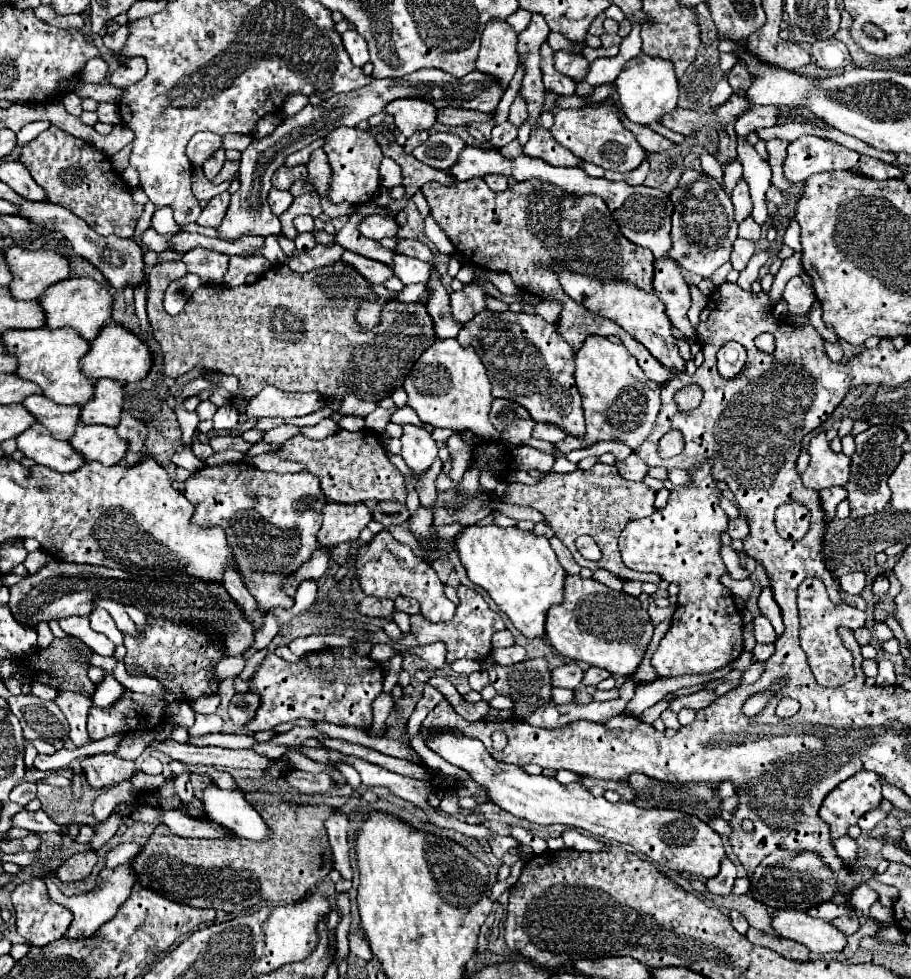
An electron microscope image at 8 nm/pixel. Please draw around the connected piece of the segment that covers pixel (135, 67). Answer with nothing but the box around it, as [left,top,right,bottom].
[108,56,146,88]

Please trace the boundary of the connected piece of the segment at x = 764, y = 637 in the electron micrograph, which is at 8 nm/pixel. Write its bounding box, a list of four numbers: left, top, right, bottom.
[752,616,776,644]

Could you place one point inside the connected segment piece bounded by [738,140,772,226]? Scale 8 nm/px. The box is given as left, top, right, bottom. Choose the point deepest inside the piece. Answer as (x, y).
(757, 173)

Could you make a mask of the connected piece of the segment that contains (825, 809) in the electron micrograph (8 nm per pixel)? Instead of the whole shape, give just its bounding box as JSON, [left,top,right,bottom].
[820,772,882,838]

